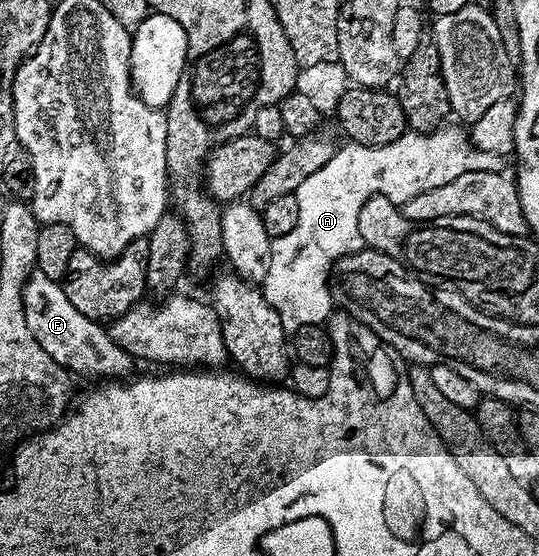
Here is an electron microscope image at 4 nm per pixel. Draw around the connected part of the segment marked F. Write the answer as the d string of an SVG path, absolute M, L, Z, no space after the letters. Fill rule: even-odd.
M34 270L29 275L29 279L24 285L24 320L31 330L31 335L35 341L39 342L43 351L52 360L55 360L61 367L69 370L72 374L81 373L83 375L113 375L109 377L119 377L121 373L127 372L133 365L133 358L125 350L113 341L108 330L96 320L87 318L71 304L68 291L64 286L53 278L47 277L42 271Z

